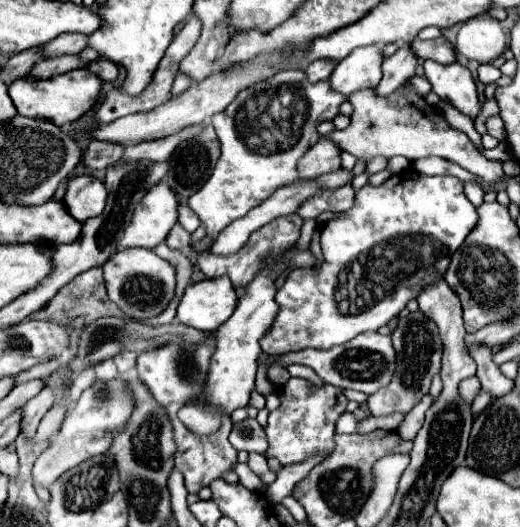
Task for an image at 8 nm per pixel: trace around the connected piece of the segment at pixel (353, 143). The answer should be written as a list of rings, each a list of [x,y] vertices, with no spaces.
[[[407,84],[387,98],[377,96],[373,90],[361,90],[349,96],[349,102],[355,108],[351,124],[345,130],[333,130],[325,138],[335,142],[341,150],[351,152],[355,158],[371,160],[375,156],[405,156],[409,162],[415,162],[419,158],[439,156],[481,176],[485,182],[497,182],[503,176],[501,162],[479,156],[479,150],[471,144],[467,134],[451,128],[441,112],[425,104],[425,100],[417,96]]]

